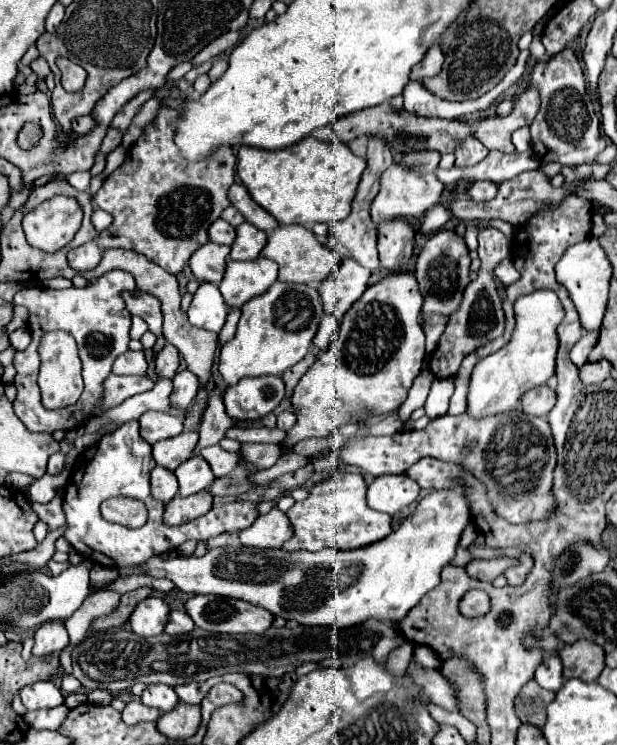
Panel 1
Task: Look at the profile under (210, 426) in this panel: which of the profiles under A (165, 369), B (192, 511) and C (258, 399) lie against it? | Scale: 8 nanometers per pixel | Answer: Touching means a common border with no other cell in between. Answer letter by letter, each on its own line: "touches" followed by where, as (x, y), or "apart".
A: apart
B: apart
C: touches (225, 409)

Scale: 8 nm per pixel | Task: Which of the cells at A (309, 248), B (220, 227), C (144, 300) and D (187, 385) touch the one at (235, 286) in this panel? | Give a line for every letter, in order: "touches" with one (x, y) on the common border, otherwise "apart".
A: touches (274, 261)
B: apart
C: apart
D: apart

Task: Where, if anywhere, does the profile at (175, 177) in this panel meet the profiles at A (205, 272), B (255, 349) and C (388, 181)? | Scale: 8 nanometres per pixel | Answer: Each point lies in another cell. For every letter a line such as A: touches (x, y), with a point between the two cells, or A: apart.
A: touches (197, 248)
B: apart
C: apart

